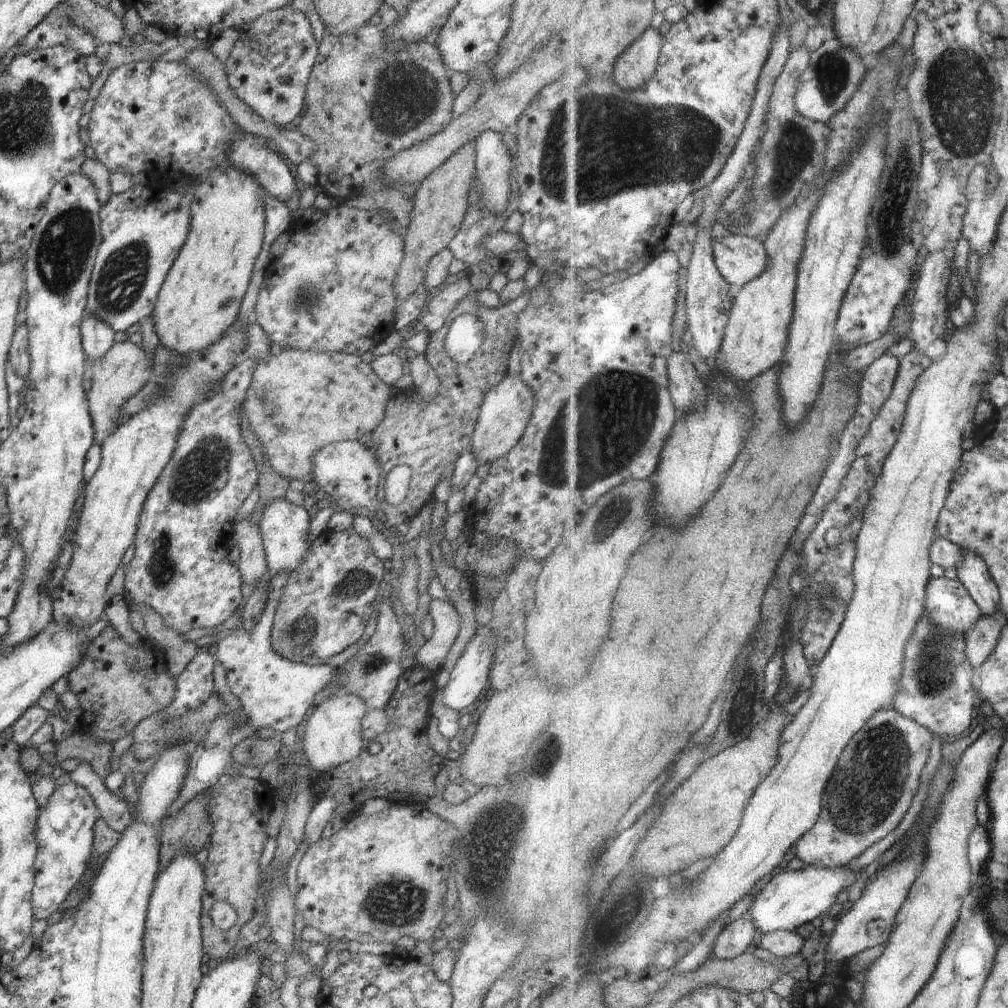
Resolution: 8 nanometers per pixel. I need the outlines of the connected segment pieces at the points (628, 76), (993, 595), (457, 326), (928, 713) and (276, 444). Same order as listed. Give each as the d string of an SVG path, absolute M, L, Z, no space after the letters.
M654 26L637 40L619 59L615 70L615 80L620 87L637 91L651 81L657 73L663 54L665 38Z
M974 551L966 552L964 566L958 570L959 578L967 585L984 615L997 613L1001 608L1001 590L984 557Z
M464 313L456 317L444 339L444 348L453 361L462 364L472 360L478 349L479 336L483 330L483 322L479 317Z
M926 611L907 648L903 689L895 700L895 709L931 729L936 735L964 734L972 730L974 708L979 704L974 689L974 667L967 657L968 638L952 637L947 629L933 621Z
M284 349L277 356L271 354L266 360L261 360L256 365L252 382L248 387L245 400L242 408L249 420L252 432L255 432L257 439L261 442L261 447L265 452L265 459L268 459L270 466L278 475L291 480L301 480L306 483L313 480L313 464L312 457L319 448L325 447L327 444L335 443L336 441L358 441L366 432L374 430L382 420L384 420L386 403L392 394L392 387L380 380L380 377L372 370L372 367L362 360L360 355L350 353L337 353L330 351L304 351L300 349Z

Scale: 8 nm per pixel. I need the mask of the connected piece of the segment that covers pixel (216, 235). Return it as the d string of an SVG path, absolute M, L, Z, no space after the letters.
M228 163L210 170L208 178L202 181L194 194L190 203L188 236L162 283L151 314L160 344L182 356L216 344L238 320L241 302L262 248L265 227L263 188L248 173L240 172Z

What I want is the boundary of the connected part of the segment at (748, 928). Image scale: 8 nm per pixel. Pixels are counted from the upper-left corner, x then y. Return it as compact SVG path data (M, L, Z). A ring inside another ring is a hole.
M749 912L744 914L737 921L731 922L726 928L722 931L722 934L718 937L715 954L719 959L730 960L742 956L744 953L754 949L754 936L756 936L757 928L753 924L753 920Z

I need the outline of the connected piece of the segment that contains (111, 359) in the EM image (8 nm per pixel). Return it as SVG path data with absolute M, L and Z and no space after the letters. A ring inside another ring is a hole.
M129 340L115 342L110 350L106 351L96 362L86 364L87 377L92 381L92 387L87 392L89 412L91 414L94 442L101 444L108 438L123 421L121 408L150 380L155 379L153 374L154 355L148 354Z

